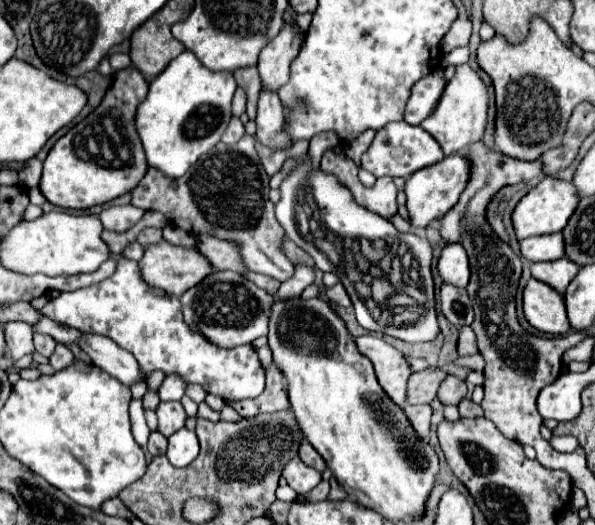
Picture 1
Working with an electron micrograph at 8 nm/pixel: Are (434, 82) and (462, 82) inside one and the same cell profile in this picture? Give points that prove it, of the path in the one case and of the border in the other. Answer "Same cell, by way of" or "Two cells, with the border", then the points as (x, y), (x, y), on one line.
Two cells, with the border (420, 125), (436, 110), (447, 81)

